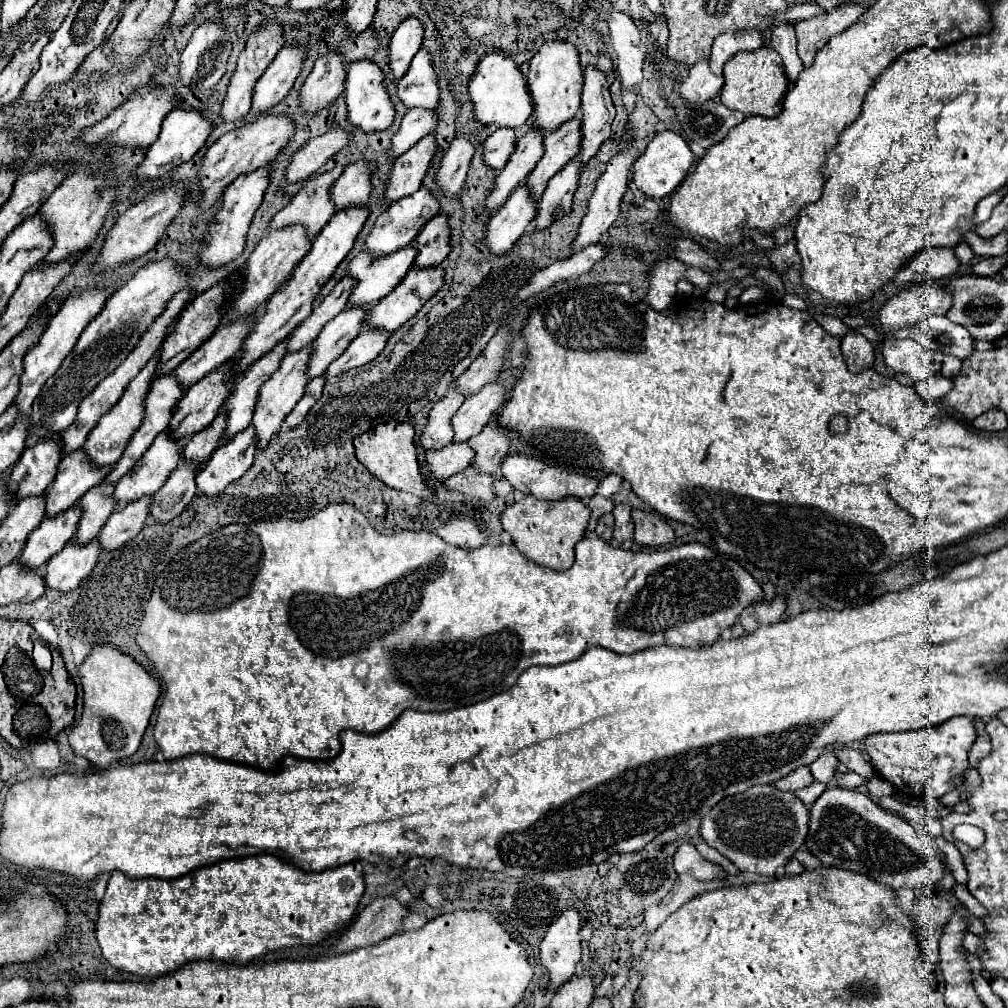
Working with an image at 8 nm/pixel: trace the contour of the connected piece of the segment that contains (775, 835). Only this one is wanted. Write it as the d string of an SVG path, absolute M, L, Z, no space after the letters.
M772 784L752 786L742 794L720 800L700 822L700 836L716 848L738 870L774 876L792 854L804 844L808 834L808 808L792 792L776 790Z

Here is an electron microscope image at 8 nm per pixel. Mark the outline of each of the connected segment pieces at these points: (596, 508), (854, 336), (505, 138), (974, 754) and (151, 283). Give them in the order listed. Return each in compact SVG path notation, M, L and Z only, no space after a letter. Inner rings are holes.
M592 496L588 506L590 506L590 510L592 510L588 532L592 532L592 530L596 528L596 522L598 522L598 518L600 518L602 514L606 514L606 512L610 512L610 510L614 508L614 502L612 502L610 498L606 498L606 496Z
M852 330L842 338L842 354L848 362L848 368L860 372L874 364L874 346L860 332Z
M494 130L484 146L482 146L482 158L484 164L492 170L502 170L504 162L508 160L508 154L514 150L514 130Z
M976 718L974 720L974 726L976 726L976 742L974 742L974 746L972 746L972 750L970 750L970 766L974 766L976 768L976 762L984 756L984 754L988 754L988 750L990 750L990 738L988 738L988 732L986 732L986 726L984 726L984 722L980 720L980 718Z
M160 260L140 268L122 288L118 288L104 302L104 308L84 328L74 350L64 358L60 370L46 380L40 394L36 396L28 430L30 444L56 434L74 422L82 398L86 398L108 374L112 374L122 364L122 360L130 354L130 350L136 346L138 338L148 330L154 318L162 314L168 300L184 286L186 280L176 270L176 266L170 260Z

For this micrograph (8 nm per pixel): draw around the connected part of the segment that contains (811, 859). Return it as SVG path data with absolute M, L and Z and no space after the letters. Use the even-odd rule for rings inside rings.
M800 848L798 854L794 854L794 856L796 856L796 860L798 860L806 870L812 870L812 868L818 868L818 866L820 866L820 860L818 860L816 856L810 856L808 850L804 850L804 848Z

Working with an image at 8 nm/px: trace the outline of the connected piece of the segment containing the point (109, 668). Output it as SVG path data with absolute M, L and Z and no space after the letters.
M104 644L94 646L90 656L78 668L78 676L84 690L84 712L80 724L70 730L68 740L74 754L84 756L96 768L104 770L112 762L130 758L138 750L160 696L160 684L132 658Z

